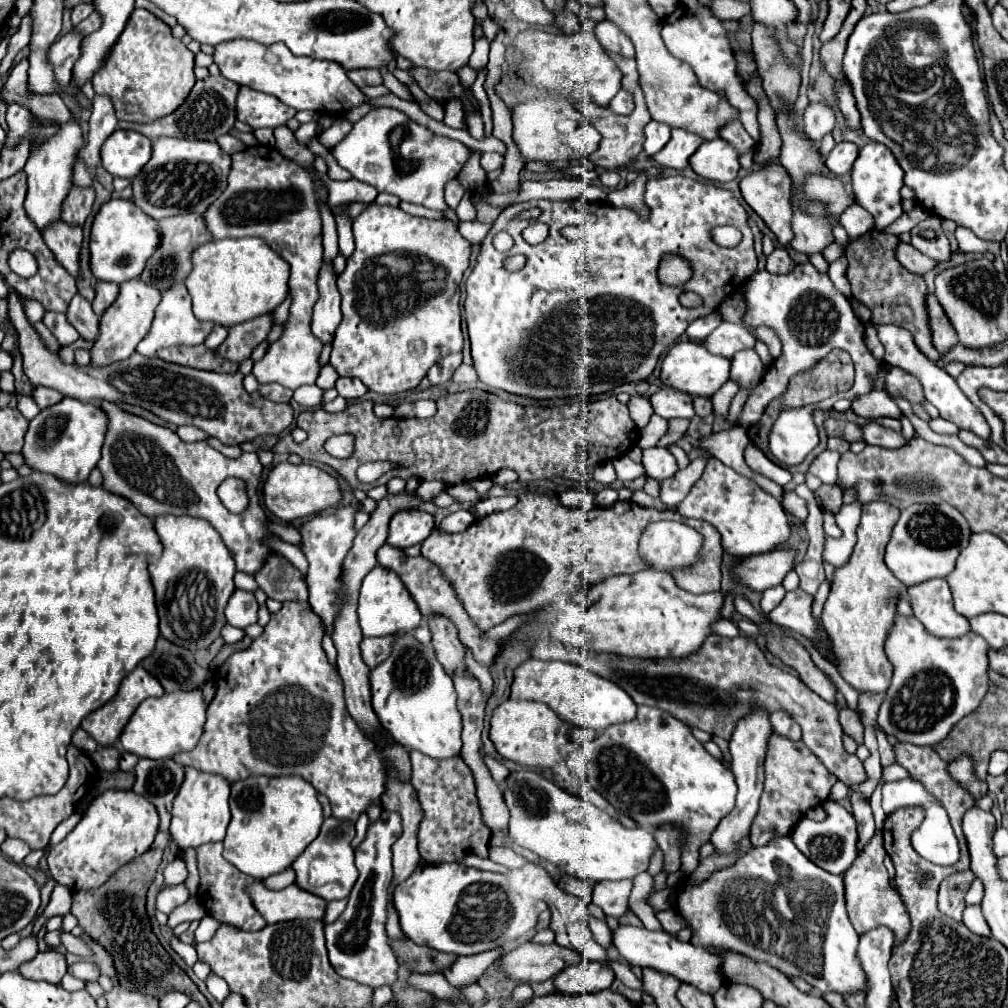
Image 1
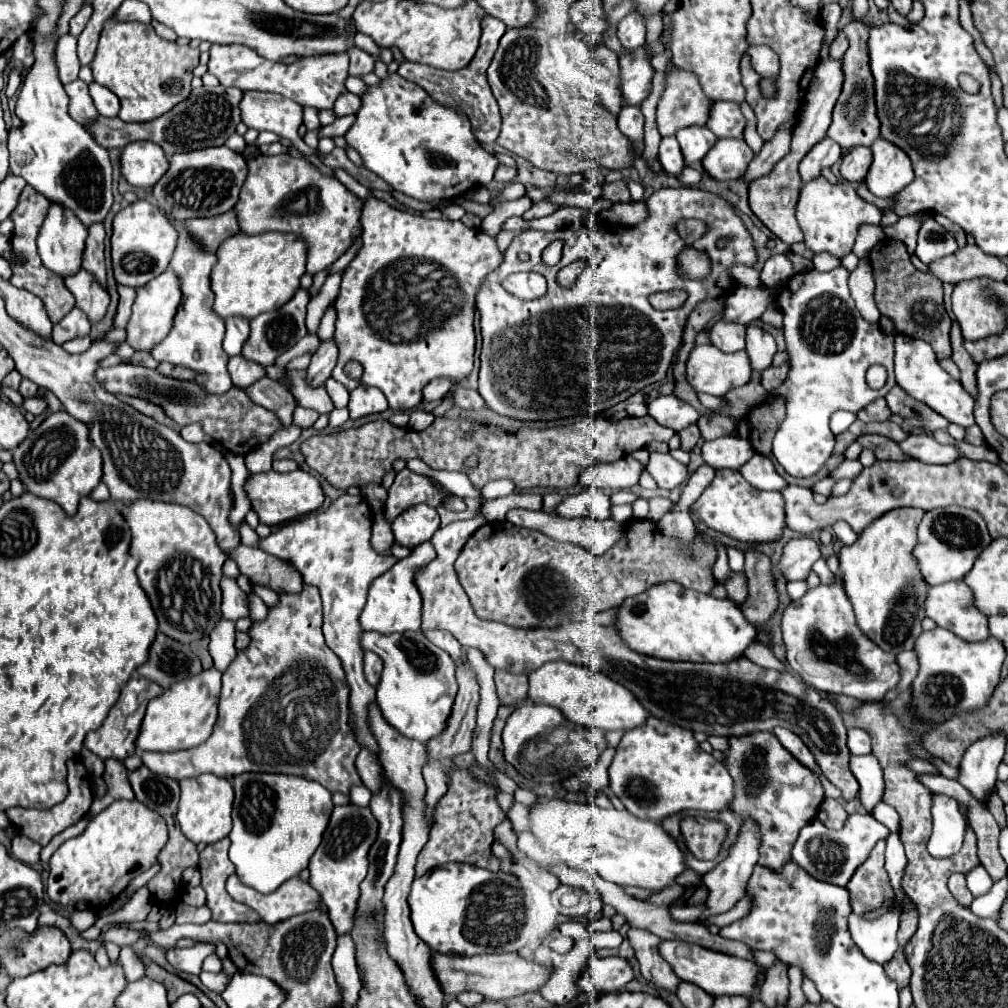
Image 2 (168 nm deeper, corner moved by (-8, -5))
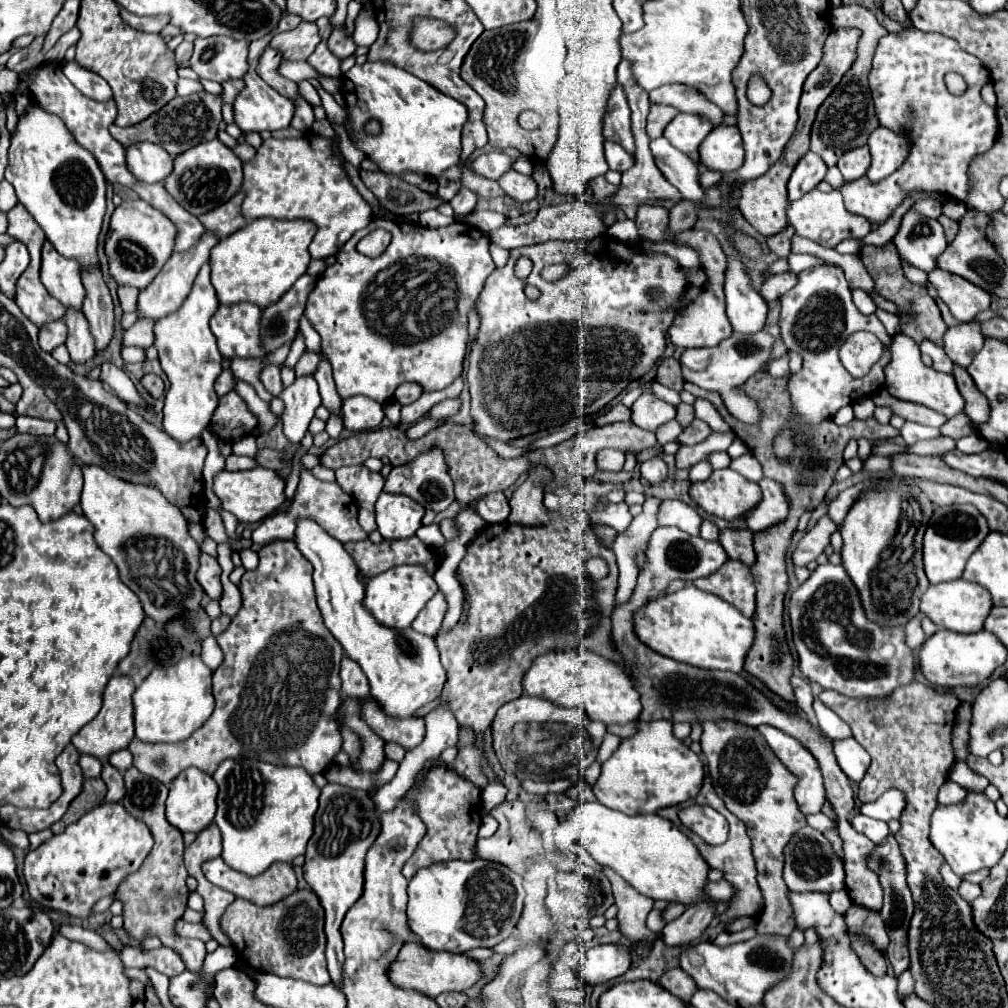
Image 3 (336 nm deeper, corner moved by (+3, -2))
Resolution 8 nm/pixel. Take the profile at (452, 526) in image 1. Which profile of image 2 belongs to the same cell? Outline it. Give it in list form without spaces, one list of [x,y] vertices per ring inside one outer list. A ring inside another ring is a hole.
[[[427,541],[411,551],[409,557],[397,561],[389,573],[375,579],[369,589],[369,597],[365,609],[361,613],[361,627],[367,631],[379,633],[403,633],[403,631],[417,631],[421,627],[421,593],[415,585],[415,573],[419,567],[427,567],[437,557],[433,545]]]

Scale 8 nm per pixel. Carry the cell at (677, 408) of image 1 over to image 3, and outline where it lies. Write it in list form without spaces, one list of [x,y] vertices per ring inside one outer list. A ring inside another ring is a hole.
[[[642,394],[632,404],[632,422],[644,430],[656,430],[658,426],[674,420],[676,408],[654,394]]]

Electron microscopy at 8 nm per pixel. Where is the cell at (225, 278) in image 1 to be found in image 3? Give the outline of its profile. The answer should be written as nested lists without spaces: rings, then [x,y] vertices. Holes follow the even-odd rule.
[[[260,218],[248,222],[228,238],[222,238],[210,254],[212,286],[220,304],[232,306],[252,302],[264,308],[280,300],[280,296],[306,272],[310,264],[308,244],[312,236],[314,224],[308,220]]]

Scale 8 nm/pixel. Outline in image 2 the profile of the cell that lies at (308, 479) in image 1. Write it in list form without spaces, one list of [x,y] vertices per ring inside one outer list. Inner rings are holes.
[[[297,469],[297,471],[291,471],[291,473],[267,471],[267,473],[251,475],[245,481],[243,491],[245,491],[247,499],[251,501],[251,509],[257,513],[259,523],[269,525],[269,527],[283,525],[283,523],[287,523],[287,521],[291,521],[295,517],[307,515],[307,513],[319,509],[323,499],[325,499],[319,481],[311,473],[307,473],[303,469]]]

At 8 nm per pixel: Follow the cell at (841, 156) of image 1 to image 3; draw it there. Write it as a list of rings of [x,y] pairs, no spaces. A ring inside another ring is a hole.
[[[868,146],[862,148],[852,148],[848,152],[844,152],[838,160],[838,170],[842,172],[846,182],[858,180],[866,174],[868,166],[870,166],[870,154],[868,154]]]

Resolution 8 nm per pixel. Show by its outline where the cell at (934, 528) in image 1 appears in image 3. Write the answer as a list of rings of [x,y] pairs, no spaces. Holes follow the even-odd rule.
[[[970,504],[936,508],[924,534],[924,572],[930,584],[960,578],[968,558],[980,546],[980,542],[988,536],[988,532],[990,530],[988,530],[986,518]]]

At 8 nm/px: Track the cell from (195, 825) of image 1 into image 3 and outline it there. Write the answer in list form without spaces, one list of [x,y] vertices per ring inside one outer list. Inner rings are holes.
[[[196,768],[184,770],[184,774],[178,774],[176,780],[172,780],[170,784],[170,794],[166,798],[166,820],[172,826],[176,826],[180,832],[194,832],[194,834],[202,832],[214,822],[216,794],[218,794],[218,786],[212,776]]]

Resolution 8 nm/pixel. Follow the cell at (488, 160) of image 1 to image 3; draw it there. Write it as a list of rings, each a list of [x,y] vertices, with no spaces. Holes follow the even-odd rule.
[[[506,172],[506,174],[502,174],[498,178],[498,184],[516,202],[530,202],[538,194],[536,182],[532,180],[532,176],[524,176],[524,174],[518,174],[518,172]]]

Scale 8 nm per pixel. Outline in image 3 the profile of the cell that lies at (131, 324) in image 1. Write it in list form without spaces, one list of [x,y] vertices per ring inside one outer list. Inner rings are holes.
[[[204,232],[204,236],[200,238],[200,242],[190,250],[190,252],[184,252],[184,254],[172,254],[170,260],[164,264],[164,268],[160,270],[160,274],[152,280],[150,286],[146,286],[144,290],[140,290],[138,294],[138,302],[136,302],[136,312],[138,312],[138,318],[144,320],[144,318],[150,318],[154,322],[158,322],[160,318],[172,314],[176,308],[180,308],[180,304],[184,302],[184,298],[188,296],[190,288],[192,288],[192,282],[200,270],[200,266],[204,262],[208,262],[208,256],[210,256],[210,250],[212,246],[216,244],[216,236],[210,234],[210,232]]]

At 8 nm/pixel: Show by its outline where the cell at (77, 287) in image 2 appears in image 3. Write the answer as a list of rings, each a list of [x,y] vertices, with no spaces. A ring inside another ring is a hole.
[[[76,308],[66,310],[64,320],[68,324],[66,348],[70,352],[70,358],[74,362],[86,362],[86,360],[90,360],[94,356],[94,338],[92,338],[88,320],[84,318],[82,310],[76,310]]]

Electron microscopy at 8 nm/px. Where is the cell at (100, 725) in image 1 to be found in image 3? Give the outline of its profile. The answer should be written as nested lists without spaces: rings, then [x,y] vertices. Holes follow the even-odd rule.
[[[114,674],[104,690],[104,702],[100,712],[96,714],[96,718],[92,722],[88,722],[74,738],[72,744],[76,746],[76,750],[82,748],[80,754],[90,754],[98,760],[108,758],[110,754],[124,750],[130,740],[134,738],[134,706],[132,706],[132,694],[136,690],[136,684],[122,674]]]

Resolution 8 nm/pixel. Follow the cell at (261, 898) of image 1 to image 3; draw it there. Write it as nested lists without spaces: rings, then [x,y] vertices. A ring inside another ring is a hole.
[[[214,858],[214,860],[204,862],[202,872],[204,872],[204,876],[206,876],[214,886],[220,886],[222,890],[232,892],[236,898],[248,900],[248,902],[252,902],[252,904],[256,904],[256,906],[262,906],[262,908],[264,908],[264,906],[274,906],[274,904],[278,904],[280,900],[284,900],[284,898],[288,898],[290,894],[294,894],[296,888],[298,888],[298,880],[296,880],[296,874],[294,874],[294,870],[292,870],[290,864],[276,864],[276,866],[270,866],[270,868],[268,868],[264,874],[260,874],[260,876],[248,878],[248,876],[236,874],[236,870],[228,868],[222,858]]]

